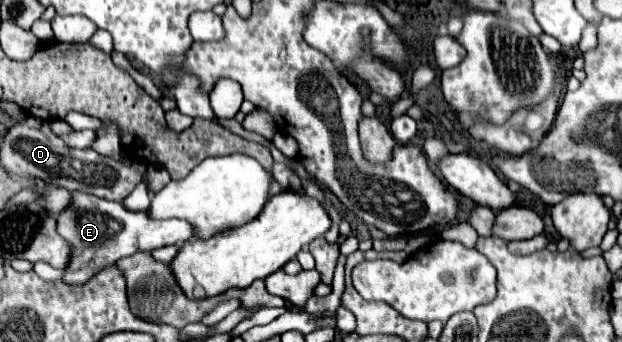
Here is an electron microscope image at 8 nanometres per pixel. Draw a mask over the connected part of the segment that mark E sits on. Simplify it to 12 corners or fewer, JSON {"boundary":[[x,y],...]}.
{"boundary":[[80,192],[58,216],[66,284],[124,256],[182,244],[184,220],[152,220]]}

